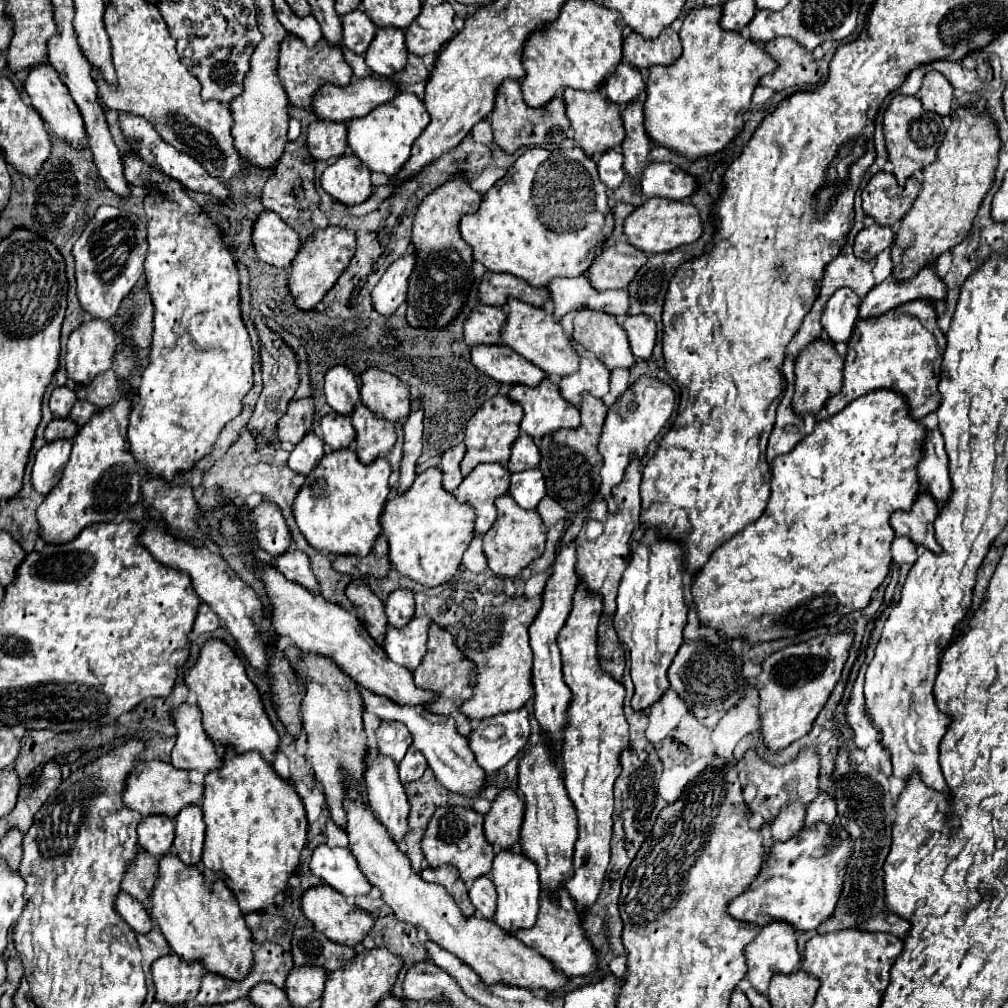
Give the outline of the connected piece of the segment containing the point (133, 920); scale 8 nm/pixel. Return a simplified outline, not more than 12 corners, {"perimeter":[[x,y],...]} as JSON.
{"perimeter":[[119,891],[115,909],[135,931],[147,933],[153,923],[147,909]]}

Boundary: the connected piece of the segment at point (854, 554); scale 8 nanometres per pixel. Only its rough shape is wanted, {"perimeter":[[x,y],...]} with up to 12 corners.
{"perimeter":[[893,391],[771,465],[693,575],[747,645],[865,609],[925,429]]}

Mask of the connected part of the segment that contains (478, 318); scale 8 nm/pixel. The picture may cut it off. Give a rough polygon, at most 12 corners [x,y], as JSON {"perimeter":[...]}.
{"perimeter":[[477,303],[463,323],[463,341],[497,345],[505,311]]}

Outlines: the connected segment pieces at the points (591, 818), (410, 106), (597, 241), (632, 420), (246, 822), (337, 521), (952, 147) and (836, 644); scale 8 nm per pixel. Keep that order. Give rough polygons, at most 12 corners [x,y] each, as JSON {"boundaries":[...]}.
{"boundaries":[[[579,585],[561,629],[573,697],[559,759],[577,809],[577,913],[609,865],[625,689],[597,659],[603,605]],[[401,91],[347,121],[347,143],[393,177],[427,125],[421,99]],[[527,149],[459,231],[531,287],[583,275],[623,155]],[[641,377],[609,407],[597,495],[607,501],[675,407],[673,389]],[[225,747],[173,851],[243,913],[299,867],[305,805],[255,751]],[[307,433],[289,467],[293,505],[319,551],[367,555],[381,531],[389,461],[325,453]],[[963,107],[895,233],[913,279],[969,235],[991,189],[997,127]],[[853,633],[789,645],[747,679],[761,741],[779,753],[811,731]]]}

